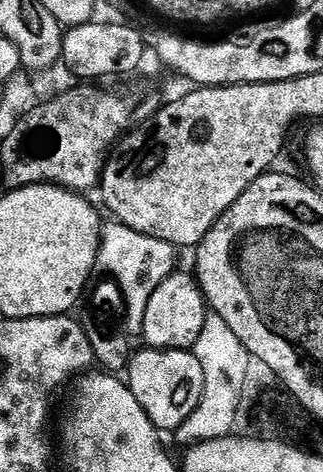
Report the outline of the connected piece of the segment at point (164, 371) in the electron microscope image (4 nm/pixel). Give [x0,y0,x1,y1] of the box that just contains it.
[128,348,204,432]

